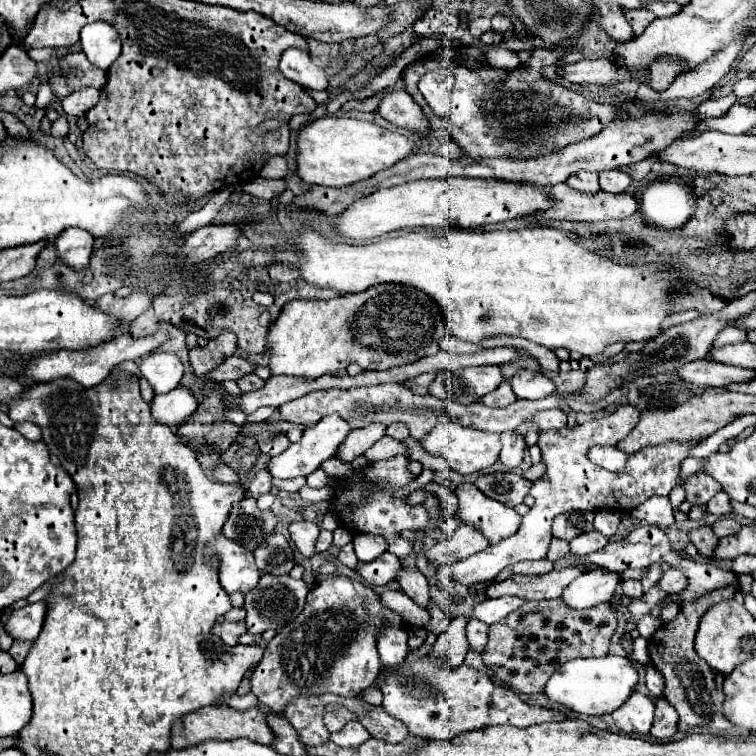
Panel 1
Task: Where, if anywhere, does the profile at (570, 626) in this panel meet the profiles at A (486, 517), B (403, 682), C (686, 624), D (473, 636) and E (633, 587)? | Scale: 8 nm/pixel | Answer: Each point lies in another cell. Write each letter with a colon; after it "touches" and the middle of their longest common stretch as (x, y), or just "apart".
A: apart
B: touches (506, 686)
C: apart
D: touches (487, 639)
E: apart

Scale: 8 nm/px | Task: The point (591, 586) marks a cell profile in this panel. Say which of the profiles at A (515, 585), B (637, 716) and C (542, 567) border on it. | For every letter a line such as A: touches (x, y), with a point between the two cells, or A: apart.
A: touches (571, 582)
B: apart
C: apart

